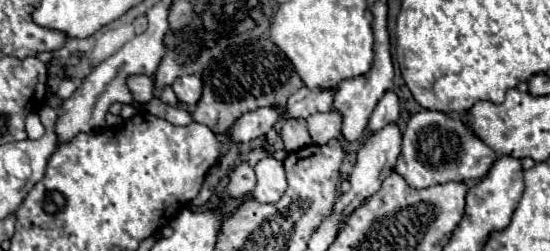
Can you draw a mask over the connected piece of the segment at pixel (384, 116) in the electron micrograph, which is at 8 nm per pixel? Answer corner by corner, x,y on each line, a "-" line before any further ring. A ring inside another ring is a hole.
387,91
383,99
379,99
379,103
375,105
375,111
369,119
369,129
371,133
375,133
387,123
395,123
397,119
399,119
399,97
393,91

